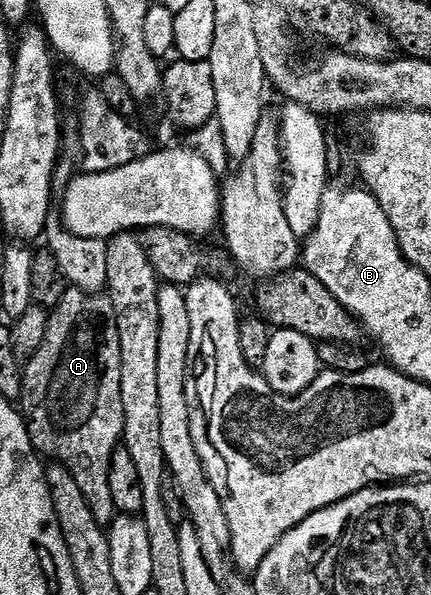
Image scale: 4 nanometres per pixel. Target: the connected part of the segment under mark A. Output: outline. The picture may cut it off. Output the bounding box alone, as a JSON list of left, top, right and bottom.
[22,287,124,525]

